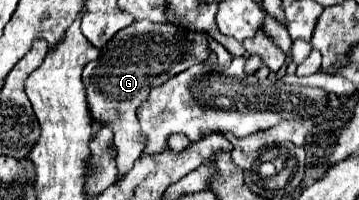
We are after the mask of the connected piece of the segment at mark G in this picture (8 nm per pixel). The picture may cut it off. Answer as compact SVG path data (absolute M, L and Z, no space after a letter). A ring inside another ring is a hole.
M135 21L127 29L119 31L109 41L109 61L107 47L101 49L101 55L91 61L83 71L83 83L87 87L87 103L93 117L105 127L115 131L117 145L117 167L121 179L131 171L135 159L143 155L145 139L139 131L139 121L135 117L135 109L147 99L149 91L163 85L173 75L185 71L191 65L203 63L209 55L207 33L193 31L189 37L183 29L173 25L159 25L151 21Z

